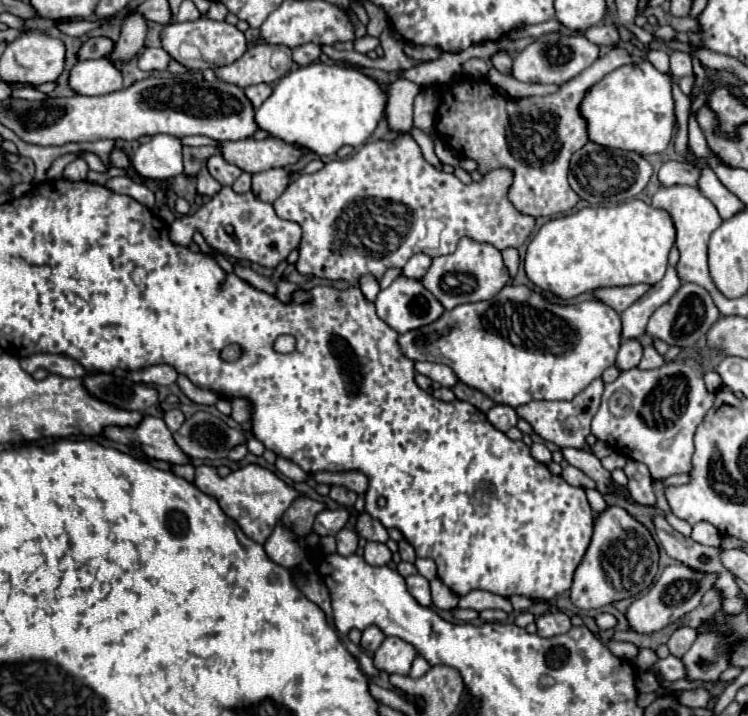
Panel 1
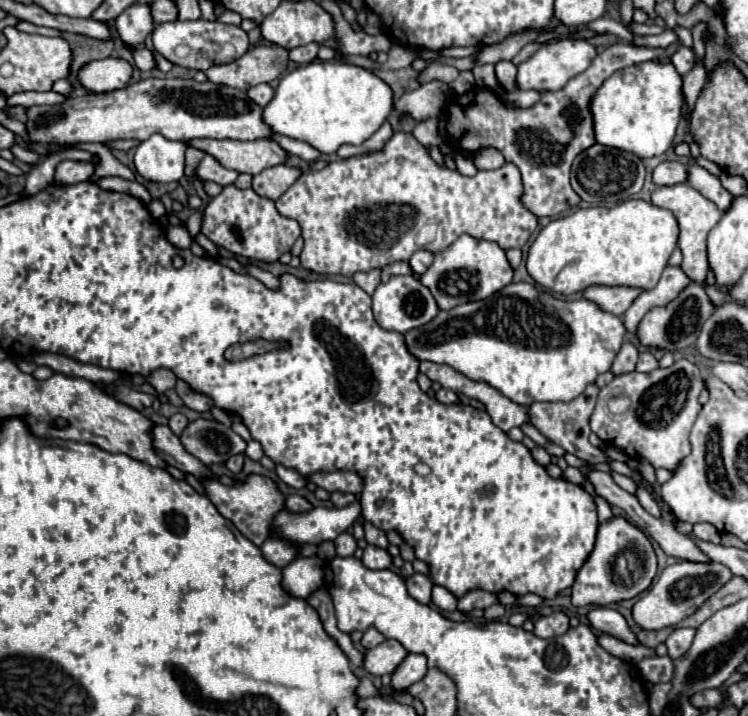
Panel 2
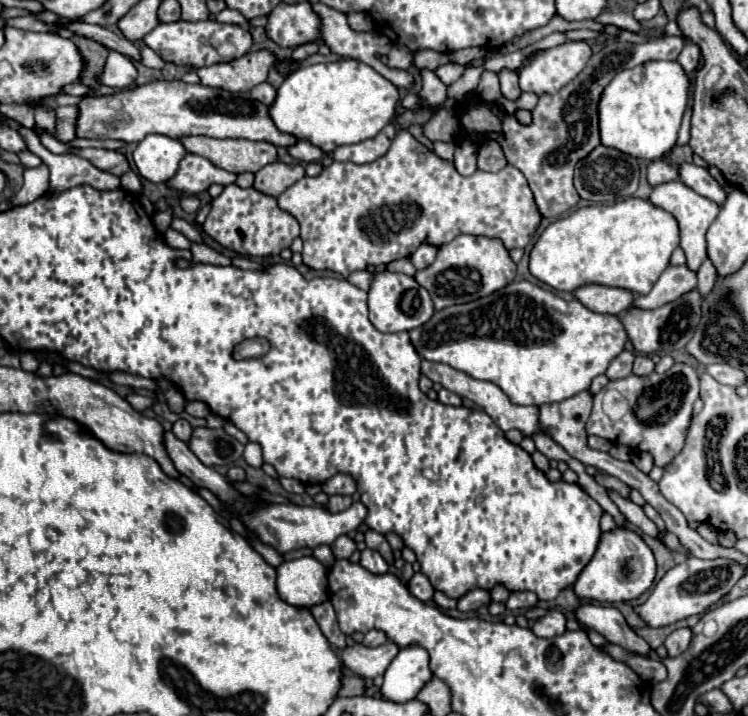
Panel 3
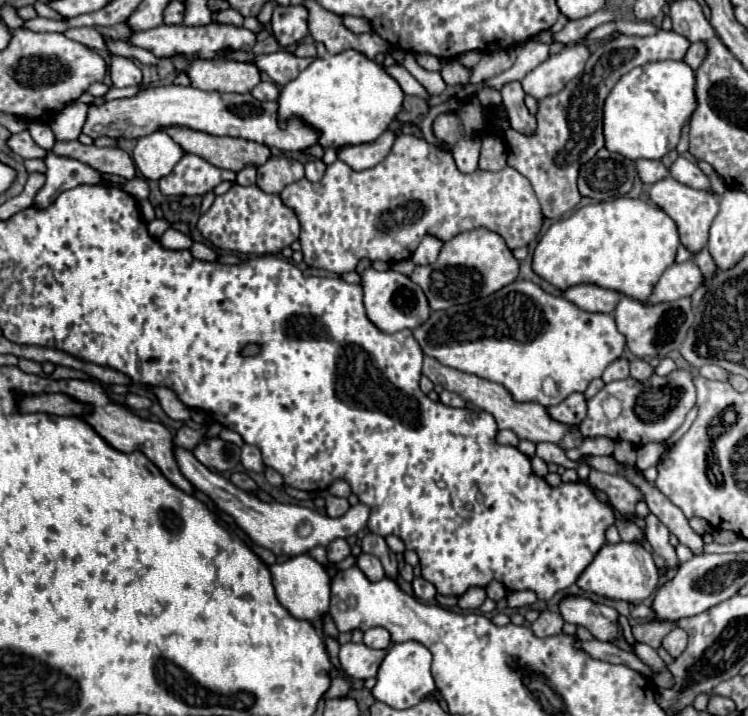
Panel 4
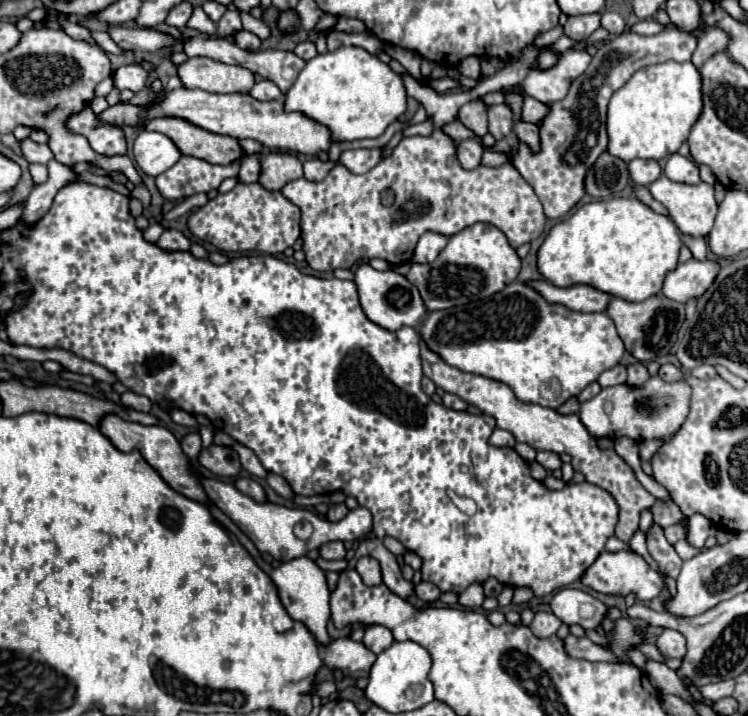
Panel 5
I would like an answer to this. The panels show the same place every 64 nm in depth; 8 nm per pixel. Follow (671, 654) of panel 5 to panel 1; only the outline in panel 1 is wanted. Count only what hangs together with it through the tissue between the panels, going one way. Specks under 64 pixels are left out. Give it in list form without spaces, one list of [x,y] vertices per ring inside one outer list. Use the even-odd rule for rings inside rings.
[[[678,628],[672,636],[670,636],[670,640],[668,640],[668,648],[670,648],[670,654],[672,656],[676,656],[676,658],[682,658],[684,656],[684,652],[688,652],[688,648],[694,644],[694,640],[696,640],[696,630],[694,628]]]

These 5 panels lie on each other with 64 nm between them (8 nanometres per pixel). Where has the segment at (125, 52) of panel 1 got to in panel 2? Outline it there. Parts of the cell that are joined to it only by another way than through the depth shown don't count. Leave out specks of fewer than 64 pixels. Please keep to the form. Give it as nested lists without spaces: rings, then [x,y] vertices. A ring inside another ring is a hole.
[[[132,4],[116,18],[116,30],[120,40],[132,48],[140,46],[146,36],[154,30],[154,20],[150,14],[150,4]]]

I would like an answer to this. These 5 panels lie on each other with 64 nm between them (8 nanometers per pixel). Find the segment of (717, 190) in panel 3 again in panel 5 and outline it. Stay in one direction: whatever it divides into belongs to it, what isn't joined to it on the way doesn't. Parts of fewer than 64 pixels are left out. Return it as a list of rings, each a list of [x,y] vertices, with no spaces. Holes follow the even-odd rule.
[[[672,154],[666,162],[666,166],[662,168],[664,176],[668,176],[674,182],[684,182],[684,184],[698,184],[700,176],[698,176],[698,164],[690,158],[684,158],[680,154]]]

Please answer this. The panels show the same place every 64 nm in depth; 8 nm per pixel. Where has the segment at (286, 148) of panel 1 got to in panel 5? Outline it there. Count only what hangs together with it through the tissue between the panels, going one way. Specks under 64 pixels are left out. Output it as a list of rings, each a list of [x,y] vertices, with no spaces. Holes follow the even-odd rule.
[[[162,116],[156,120],[148,120],[148,124],[144,124],[144,130],[156,130],[166,134],[182,154],[202,158],[210,164],[228,164],[242,158],[238,140],[212,134],[204,128],[196,128],[194,124],[188,124],[188,120]]]

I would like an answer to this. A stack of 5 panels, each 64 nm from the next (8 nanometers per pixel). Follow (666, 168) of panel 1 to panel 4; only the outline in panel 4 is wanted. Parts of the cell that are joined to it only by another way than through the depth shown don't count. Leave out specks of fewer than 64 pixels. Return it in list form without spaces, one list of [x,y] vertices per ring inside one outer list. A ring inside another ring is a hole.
[[[636,160],[636,174],[642,180],[642,184],[654,184],[668,176],[668,168],[660,160]]]

